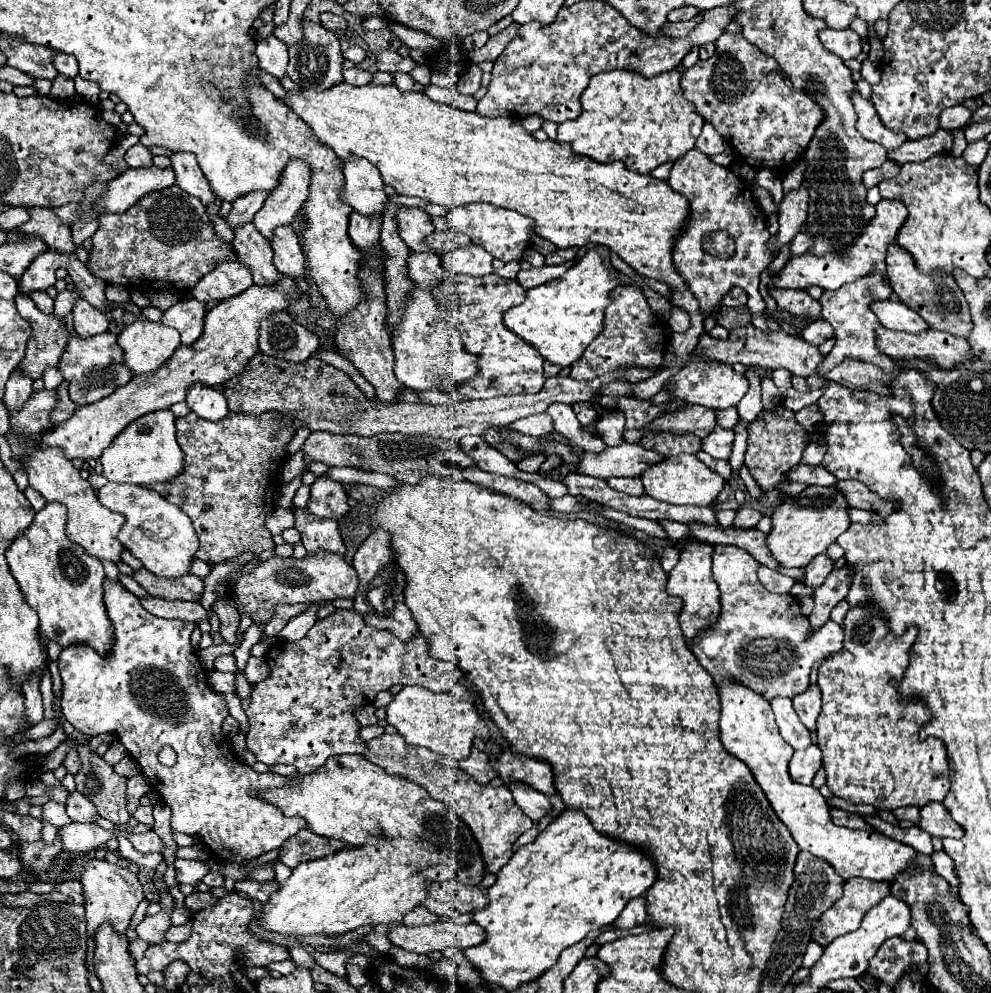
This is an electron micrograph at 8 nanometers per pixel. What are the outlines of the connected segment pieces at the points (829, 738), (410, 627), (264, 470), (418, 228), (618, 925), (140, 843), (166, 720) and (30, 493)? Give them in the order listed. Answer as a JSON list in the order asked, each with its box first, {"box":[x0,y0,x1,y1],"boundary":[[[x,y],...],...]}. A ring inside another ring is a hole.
[{"box":[818,608,950,810],"boundary":[[[850,608],[846,618],[844,618],[844,630],[846,630],[846,636],[844,636],[844,648],[840,652],[836,652],[834,656],[830,656],[828,660],[822,662],[822,666],[818,668],[818,686],[822,690],[822,712],[818,716],[818,746],[824,754],[824,770],[826,770],[826,786],[830,788],[830,792],[836,796],[836,798],[842,798],[846,802],[852,802],[852,804],[872,804],[874,808],[878,810],[896,810],[900,806],[926,806],[928,802],[934,802],[934,800],[944,800],[946,792],[948,792],[948,774],[950,774],[948,758],[946,758],[946,746],[942,740],[936,740],[936,738],[926,738],[926,740],[918,740],[918,730],[920,730],[920,724],[924,724],[926,720],[932,718],[932,714],[928,712],[928,708],[916,700],[908,700],[908,702],[902,702],[900,700],[900,694],[898,694],[898,688],[896,688],[896,682],[900,680],[904,668],[908,666],[908,652],[910,652],[910,646],[914,644],[916,640],[916,628],[908,628],[908,632],[900,638],[892,636],[890,630],[886,628],[886,624],[878,618],[876,612],[872,610],[866,610],[866,608]]]},{"box":[352,532,418,644],"boundary":[[[374,532],[360,544],[358,552],[354,554],[352,566],[356,568],[358,578],[360,578],[360,586],[358,586],[358,592],[354,598],[354,610],[360,614],[360,608],[362,608],[364,622],[370,628],[392,632],[392,634],[396,634],[396,638],[400,638],[404,644],[408,644],[416,636],[418,628],[416,628],[416,622],[412,620],[408,606],[404,604],[402,588],[406,582],[404,582],[404,574],[400,572],[400,568],[396,566],[394,558],[392,558],[388,540],[390,540],[390,536],[386,532]]]},{"box":[152,412,294,564],"boundary":[[[194,412],[176,420],[178,444],[186,454],[184,472],[166,484],[152,488],[190,516],[200,538],[196,558],[208,564],[224,564],[240,554],[272,550],[272,534],[264,528],[264,516],[274,508],[274,480],[286,456],[286,444],[294,430],[278,424],[278,412],[234,414],[220,422],[202,420]]]},{"box":[396,208,434,252],"boundary":[[[402,208],[398,210],[396,220],[398,220],[398,234],[412,252],[432,252],[432,248],[428,248],[424,240],[428,234],[434,232],[434,224],[424,210]]]},{"box":[612,898,646,930],"boundary":[[[634,898],[626,904],[622,914],[612,924],[612,930],[630,930],[634,926],[642,926],[646,922],[646,902],[644,898]]]},{"box":[126,830,162,852],"boundary":[[[148,830],[144,834],[128,834],[126,836],[132,846],[138,850],[138,852],[162,852],[162,840],[156,836],[156,832]]]},{"box":[58,580,306,864],"boundary":[[[112,580],[104,582],[104,604],[110,620],[114,622],[116,644],[112,652],[108,656],[98,656],[92,648],[74,644],[64,648],[58,658],[64,718],[88,736],[104,732],[118,734],[124,748],[142,766],[142,772],[150,778],[150,782],[154,782],[154,790],[172,808],[172,830],[202,836],[206,846],[218,858],[246,864],[250,858],[278,850],[286,838],[294,836],[300,828],[306,828],[306,820],[298,816],[284,816],[274,804],[260,798],[260,794],[268,788],[296,786],[296,778],[274,772],[260,774],[248,764],[236,760],[232,744],[228,744],[228,738],[222,734],[222,722],[228,716],[228,706],[220,694],[208,688],[208,676],[190,644],[190,634],[196,626],[192,622],[152,616],[132,592]],[[164,746],[172,746],[178,754],[174,768],[160,766],[156,758]]]},{"box":[24,488,46,512],"boundary":[[[26,488],[24,494],[26,494],[26,498],[30,500],[30,504],[32,504],[32,508],[34,508],[36,512],[40,512],[40,510],[46,506],[46,500],[44,500],[34,488]]]}]

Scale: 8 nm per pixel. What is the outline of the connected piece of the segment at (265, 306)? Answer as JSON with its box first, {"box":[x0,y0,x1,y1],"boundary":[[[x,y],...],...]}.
{"box":[38,276,300,460],"boundary":[[[288,276],[282,278],[284,280],[274,288],[262,288],[254,284],[252,288],[248,288],[248,292],[242,292],[240,296],[214,306],[204,318],[202,336],[192,346],[182,344],[160,370],[144,376],[134,376],[128,384],[116,388],[116,392],[106,396],[106,400],[80,406],[66,422],[44,432],[38,440],[38,446],[58,446],[68,460],[96,460],[130,422],[144,414],[164,410],[176,402],[182,402],[192,384],[200,382],[206,386],[216,386],[240,374],[246,368],[248,360],[258,352],[260,318],[268,316],[274,310],[284,312],[288,308],[290,296],[300,296],[294,280]]]}

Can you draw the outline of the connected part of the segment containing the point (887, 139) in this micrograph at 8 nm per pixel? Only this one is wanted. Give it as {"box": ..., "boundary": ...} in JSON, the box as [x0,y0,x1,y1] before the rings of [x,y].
{"box":[852,92,908,150],"boundary":[[[852,92],[852,102],[858,114],[858,132],[872,142],[882,144],[886,150],[898,148],[900,144],[904,144],[908,138],[902,132],[892,132],[890,128],[884,128],[880,116],[876,114],[876,110],[872,108],[872,104],[868,100],[864,100],[858,92]]]}

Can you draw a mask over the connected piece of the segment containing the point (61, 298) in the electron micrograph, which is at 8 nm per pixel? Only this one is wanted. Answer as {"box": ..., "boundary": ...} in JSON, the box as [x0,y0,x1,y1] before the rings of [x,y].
{"box":[54,290,80,326],"boundary":[[[62,290],[58,296],[56,296],[56,308],[54,308],[54,314],[58,316],[58,320],[66,326],[66,316],[72,312],[72,306],[74,302],[78,300],[80,296],[76,292],[70,292],[70,290]]]}

